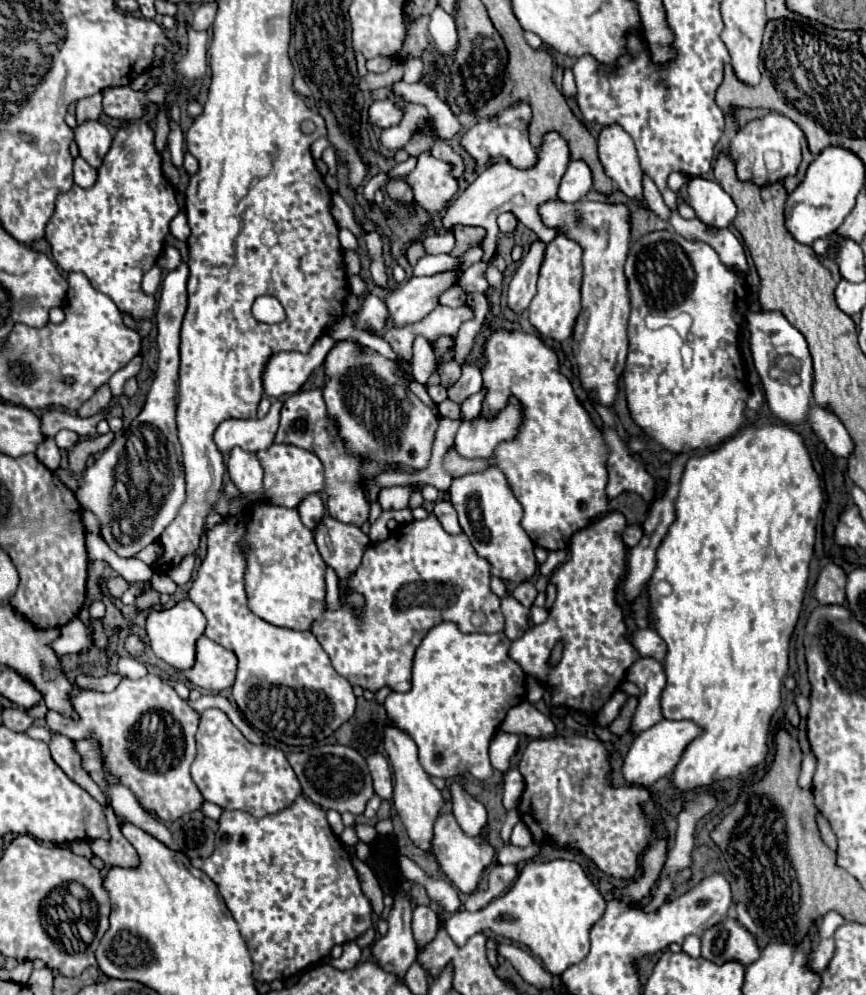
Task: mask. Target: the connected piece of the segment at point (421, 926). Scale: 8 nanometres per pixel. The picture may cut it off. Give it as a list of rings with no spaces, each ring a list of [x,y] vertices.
[[[416,906],[414,918],[412,918],[412,930],[418,948],[428,944],[434,938],[434,932],[438,930],[438,916],[430,906]]]

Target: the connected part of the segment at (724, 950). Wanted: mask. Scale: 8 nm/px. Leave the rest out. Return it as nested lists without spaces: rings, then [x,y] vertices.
[[[726,916],[702,934],[702,956],[716,964],[722,964],[722,960],[740,960],[746,966],[760,956],[760,948],[734,916]]]

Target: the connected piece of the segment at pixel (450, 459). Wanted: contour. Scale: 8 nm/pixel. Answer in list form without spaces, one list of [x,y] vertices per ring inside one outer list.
[[[450,448],[450,450],[446,452],[446,456],[444,456],[444,468],[446,468],[454,478],[464,476],[466,472],[478,472],[478,470],[482,470],[482,468],[486,468],[486,466],[490,466],[488,460],[466,460],[466,458],[458,456],[458,454],[454,452],[454,448]]]

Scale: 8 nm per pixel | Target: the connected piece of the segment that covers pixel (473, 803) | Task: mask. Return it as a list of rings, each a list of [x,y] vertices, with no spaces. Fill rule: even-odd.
[[[452,782],[448,790],[452,794],[452,814],[458,820],[460,828],[468,836],[476,836],[488,822],[486,808],[474,796],[470,796],[460,782]]]

